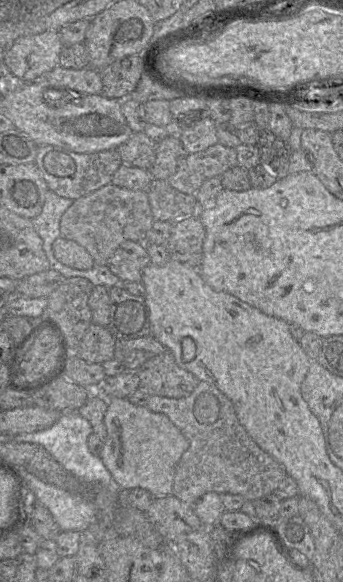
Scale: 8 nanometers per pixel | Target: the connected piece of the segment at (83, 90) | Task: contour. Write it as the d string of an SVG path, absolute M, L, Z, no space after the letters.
M58 65L37 80L46 80L49 88L63 91L57 94L61 96L68 93L65 90L74 90L82 95L100 95L103 89L99 71L91 67L75 70Z

